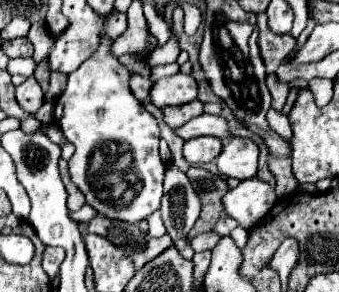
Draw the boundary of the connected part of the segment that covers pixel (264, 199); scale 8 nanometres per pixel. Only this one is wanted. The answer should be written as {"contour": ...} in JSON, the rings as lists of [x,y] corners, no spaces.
{"contour":[[[251,178],[239,182],[237,188],[227,190],[227,194],[223,196],[223,210],[233,220],[237,220],[239,226],[249,230],[271,210],[275,202],[277,202],[275,190],[267,182]]]}

